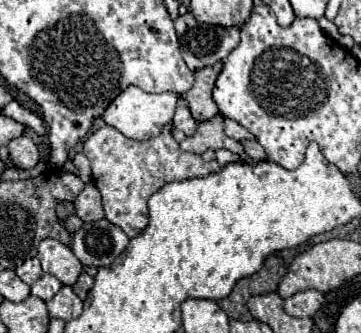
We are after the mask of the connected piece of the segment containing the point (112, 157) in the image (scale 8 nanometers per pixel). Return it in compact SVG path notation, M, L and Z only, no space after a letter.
M170 123L160 131L160 135L148 141L134 141L114 127L102 127L84 141L82 153L90 159L92 179L102 195L106 219L118 225L128 237L136 237L148 225L146 201L166 183L204 177L220 169L218 161L204 161L196 153L182 151L172 137Z

